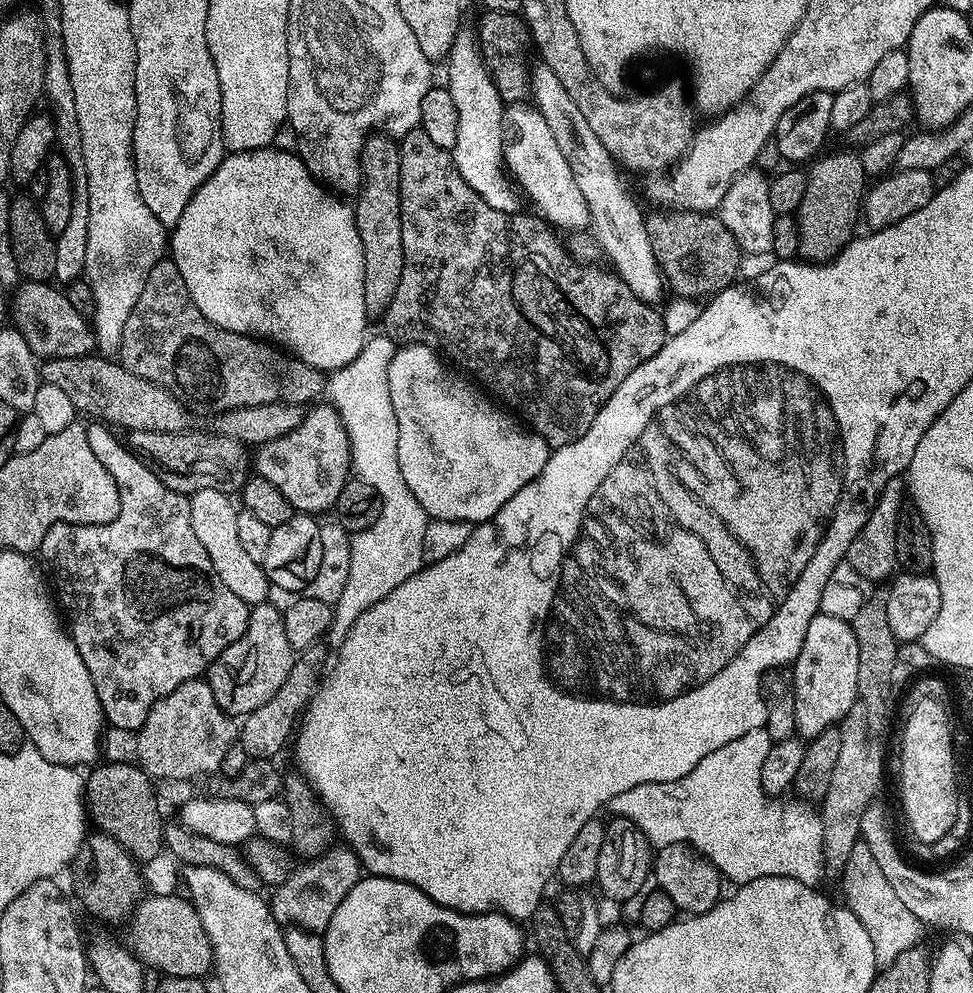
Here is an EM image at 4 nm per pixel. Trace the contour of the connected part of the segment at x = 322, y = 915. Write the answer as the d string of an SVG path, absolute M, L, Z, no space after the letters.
M340 842L333 843L322 856L301 864L304 865L295 867L290 878L271 893L272 916L281 925L307 928L309 932L320 934L330 918L334 918L334 910L338 910L342 898L346 898L346 894L350 894L350 890L361 880L362 865L353 848Z

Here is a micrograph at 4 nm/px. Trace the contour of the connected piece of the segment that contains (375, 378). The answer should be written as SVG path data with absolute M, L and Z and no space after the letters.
M383 334L365 339L362 350L354 362L331 373L326 392L333 408L339 412L348 430L352 444L352 466L355 475L370 482L380 495L380 517L366 530L351 537L350 574L343 587L342 596L334 605L332 626L326 637L329 649L339 650L350 630L370 606L382 602L390 590L402 586L426 561L422 554L422 538L430 517L422 510L418 498L410 494L402 470L398 470L398 418L390 406L388 367L394 358L397 345Z

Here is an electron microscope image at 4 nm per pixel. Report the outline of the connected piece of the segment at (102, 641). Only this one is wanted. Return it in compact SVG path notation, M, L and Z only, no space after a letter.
M92 422L87 425L87 429L90 450L94 450L98 462L102 462L102 466L106 466L110 478L114 478L114 482L118 486L120 495L118 518L114 518L114 522L109 524L55 524L50 526L50 530L46 530L46 538L42 538L38 552L39 555L44 555L45 562L52 567L52 576L56 579L55 599L66 617L66 628L72 637L74 646L78 650L78 654L82 654L82 662L86 662L86 670L90 670L90 682L94 682L94 690L98 694L98 702L104 711L105 721L113 728L139 730L146 722L146 714L150 714L154 702L158 702L166 694L170 694L170 690L182 686L182 682L201 679L212 667L213 662L226 650L226 646L230 646L234 642L238 642L238 638L242 638L242 634L248 628L250 608L249 605L242 602L242 598L238 598L238 594L234 594L222 583L222 578L218 578L206 550L202 550L202 542L198 542L198 534L194 534L194 526L190 522L189 497L175 492L170 485L163 484L156 477L157 469L145 463L135 451L132 453L115 436L117 433L109 425L103 422Z

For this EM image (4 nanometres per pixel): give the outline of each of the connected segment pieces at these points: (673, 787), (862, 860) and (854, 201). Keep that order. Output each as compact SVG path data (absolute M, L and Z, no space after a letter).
M764 728L750 730L750 734L742 734L742 738L734 738L734 742L718 746L718 750L706 754L690 774L674 782L643 784L618 794L612 799L611 811L638 825L653 846L687 844L696 849L716 867L725 881L733 880L733 885L749 884L767 876L785 876L803 884L819 885L820 875L826 872L824 822L819 811L811 808L811 803L800 798L773 799L764 791L762 764L773 743Z
M856 843L850 858L844 863L842 875L844 875L844 896L848 899L845 900L846 907L860 919L862 926L866 926L870 942L874 942L877 965L893 964L900 954L919 945L921 922L902 906L894 894L893 887L886 882L885 875L874 862L873 855L865 844Z
M855 151L832 152L823 156L811 161L807 169L806 194L800 209L794 213L800 231L799 255L808 262L832 261L854 239L856 220L858 224L866 196L864 167Z

